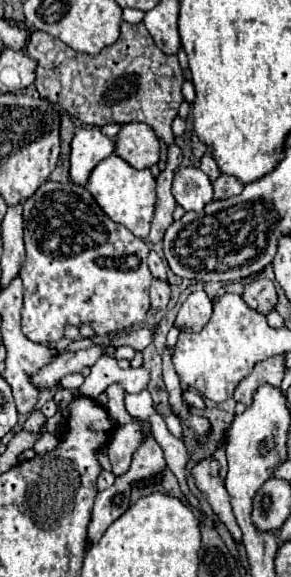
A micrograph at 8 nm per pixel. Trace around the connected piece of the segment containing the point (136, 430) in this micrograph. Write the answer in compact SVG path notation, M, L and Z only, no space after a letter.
M134 419L132 423L118 427L118 433L114 433L108 445L108 457L112 463L112 473L116 477L128 471L132 453L142 445L142 439L146 439L148 435L150 435L150 425L148 421L142 419Z

